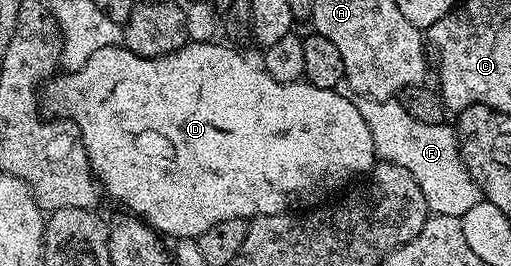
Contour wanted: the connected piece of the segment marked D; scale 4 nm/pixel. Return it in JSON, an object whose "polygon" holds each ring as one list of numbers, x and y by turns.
{"polygon":[[189,42,181,50,157,58,141,58,118,44,105,46,97,50,97,54,89,58,89,62,85,62,81,71,67,72,48,79,47,89,45,84,41,92,42,107,46,111,48,108,51,111,48,113,52,117,66,118,79,127,91,163,91,171,95,173,95,179,101,185,102,191,106,195,108,192,117,203,124,204,127,207,124,209,130,215,138,216,144,224,154,228,156,233,163,235,164,232,175,240,195,240,201,234,205,234,209,226,217,226,217,222,225,222,234,216,244,218,281,216,290,209,287,208,290,204,296,204,299,207,296,209,299,210,310,209,322,201,319,200,322,196,337,191,342,184,350,185,356,178,370,173,377,163,373,137,355,100,342,97,334,88,318,88,306,82,293,84,277,82,277,78,264,72,258,63,250,64,239,53,242,51,238,47,227,42,217,43]]}

